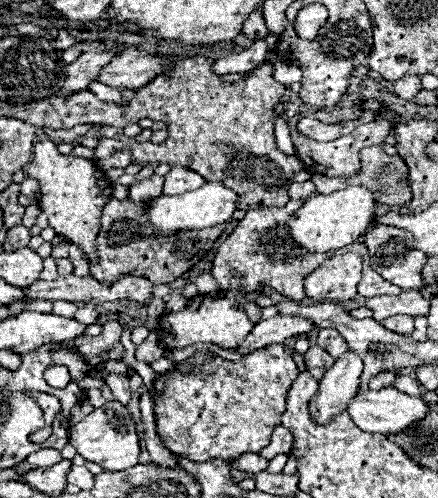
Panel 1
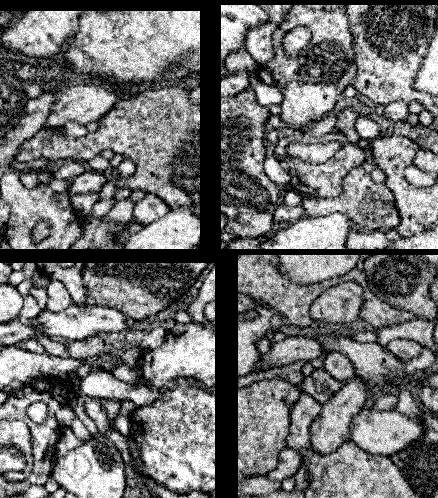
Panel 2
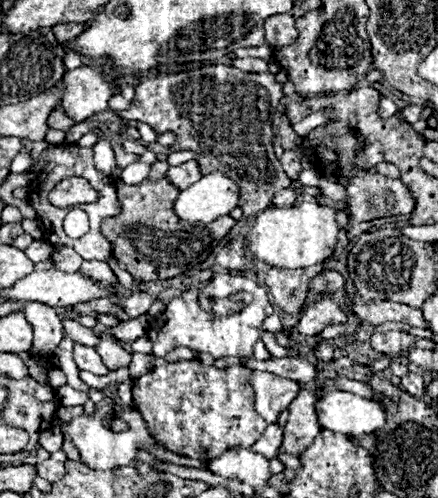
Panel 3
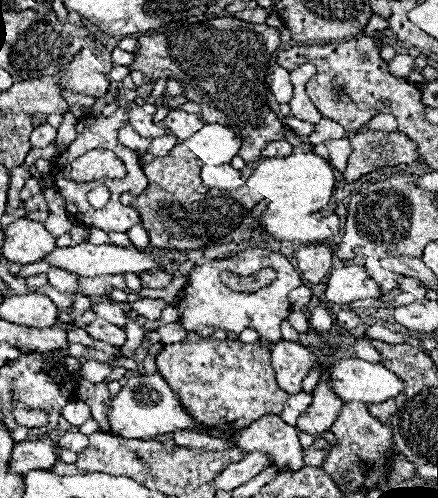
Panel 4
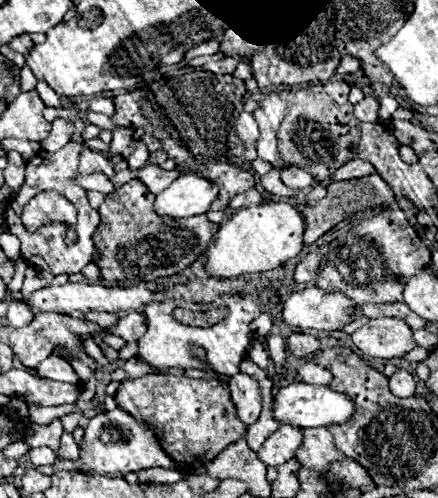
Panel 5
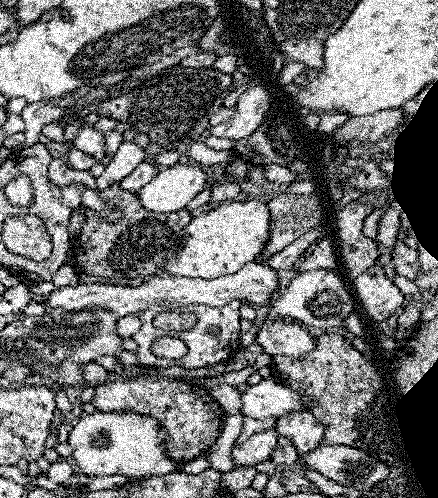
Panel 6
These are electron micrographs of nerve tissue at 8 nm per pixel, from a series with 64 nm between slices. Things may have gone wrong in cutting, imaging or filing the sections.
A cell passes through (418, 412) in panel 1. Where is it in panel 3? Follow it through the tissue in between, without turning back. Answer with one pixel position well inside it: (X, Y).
(342, 412)

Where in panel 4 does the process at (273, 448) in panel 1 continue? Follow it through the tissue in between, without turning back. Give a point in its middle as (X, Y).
(293, 408)

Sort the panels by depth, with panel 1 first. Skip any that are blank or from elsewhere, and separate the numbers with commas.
1, 2, 3, 4, 5, 6

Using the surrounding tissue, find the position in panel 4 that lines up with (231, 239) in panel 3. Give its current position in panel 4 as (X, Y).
(256, 210)

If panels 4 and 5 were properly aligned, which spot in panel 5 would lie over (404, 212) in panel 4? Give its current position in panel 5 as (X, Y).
(383, 254)

